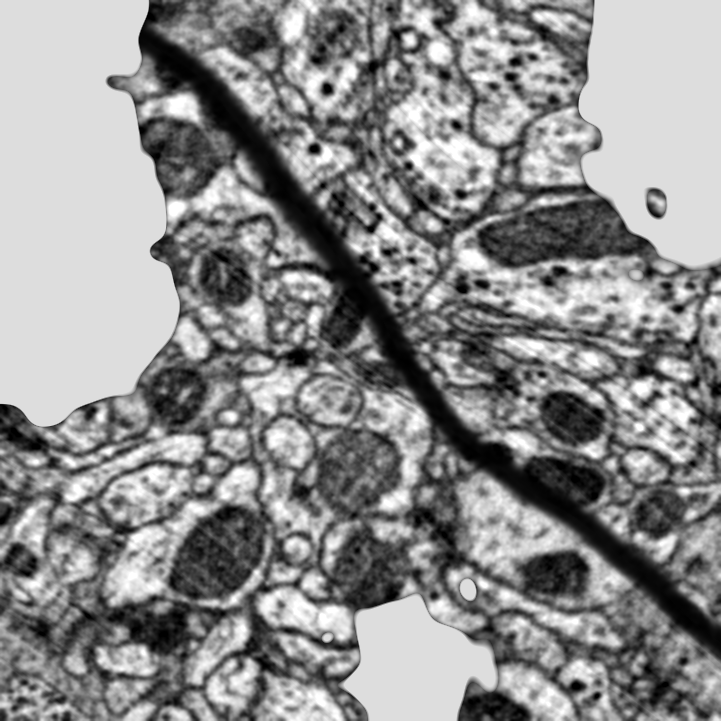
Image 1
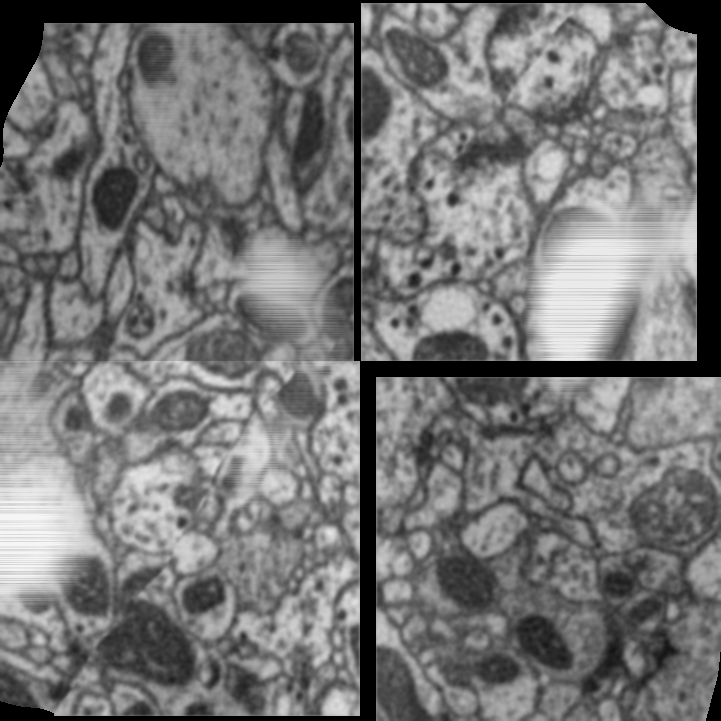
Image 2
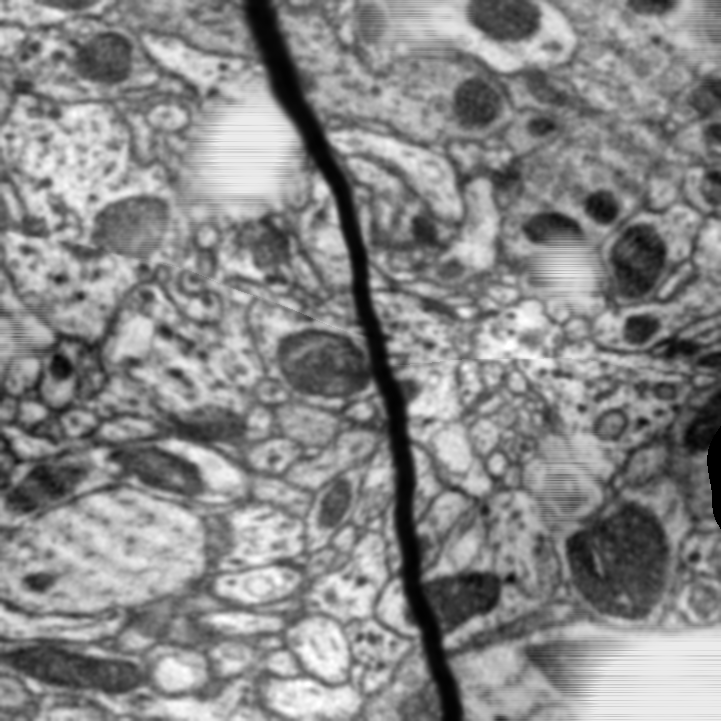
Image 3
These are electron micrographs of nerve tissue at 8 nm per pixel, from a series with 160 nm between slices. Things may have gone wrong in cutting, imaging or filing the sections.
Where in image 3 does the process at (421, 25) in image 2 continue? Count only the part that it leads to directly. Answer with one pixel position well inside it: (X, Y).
(118, 238)

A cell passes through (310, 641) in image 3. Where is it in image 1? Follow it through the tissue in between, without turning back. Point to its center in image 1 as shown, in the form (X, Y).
(303, 719)

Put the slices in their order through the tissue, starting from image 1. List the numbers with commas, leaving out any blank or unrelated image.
1, 2, 3

